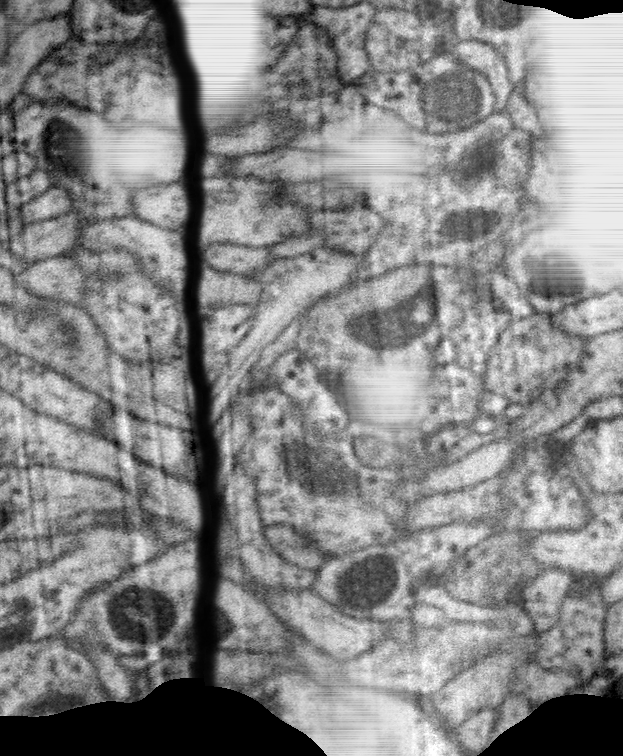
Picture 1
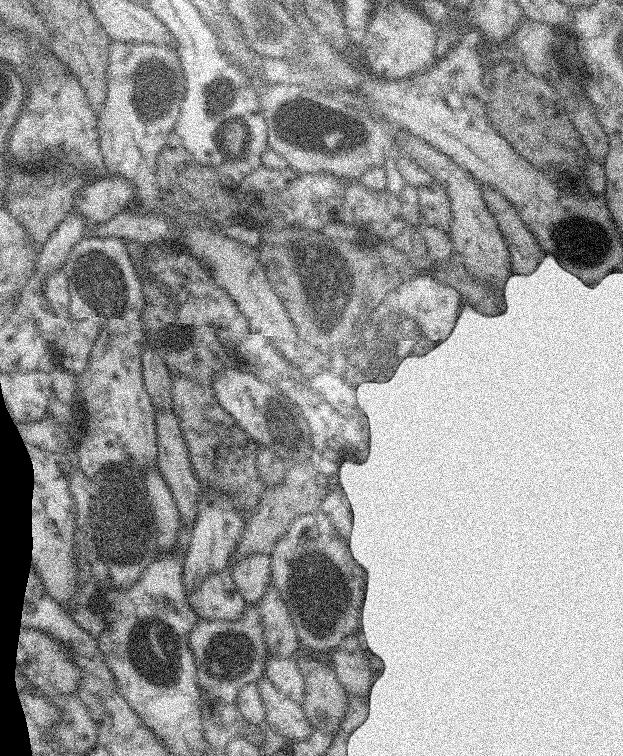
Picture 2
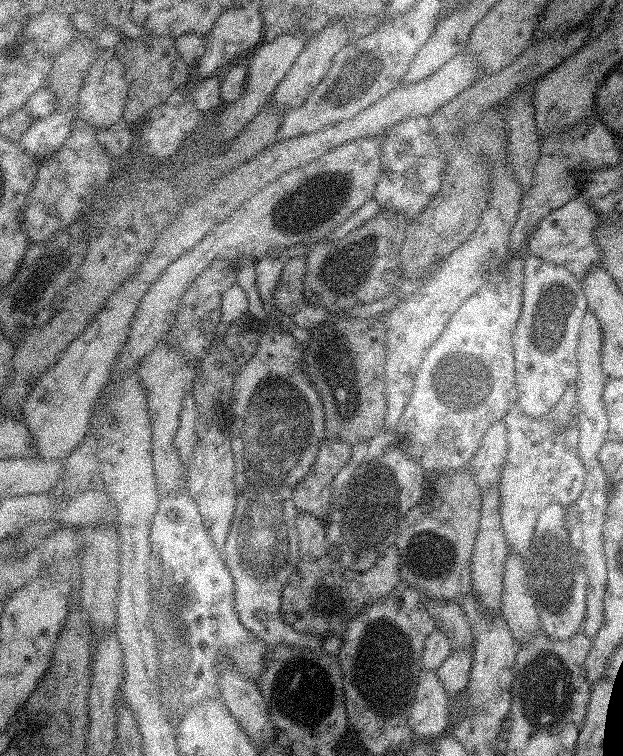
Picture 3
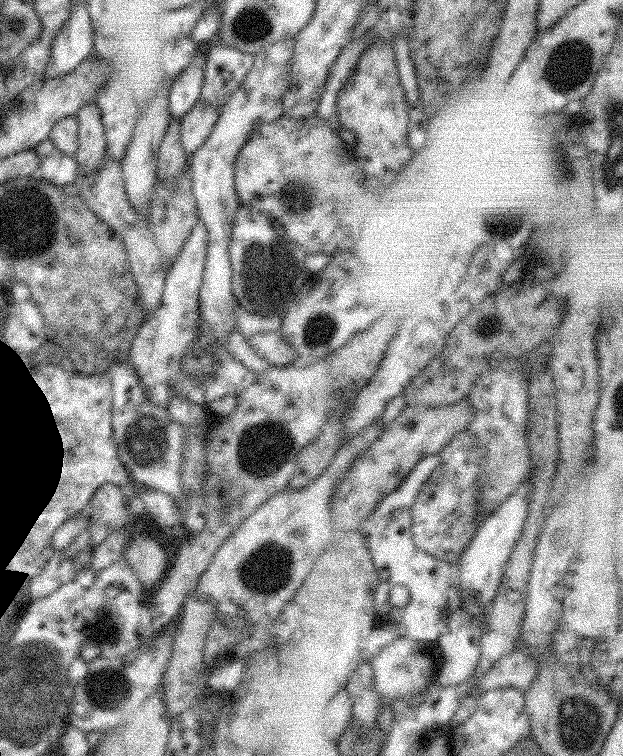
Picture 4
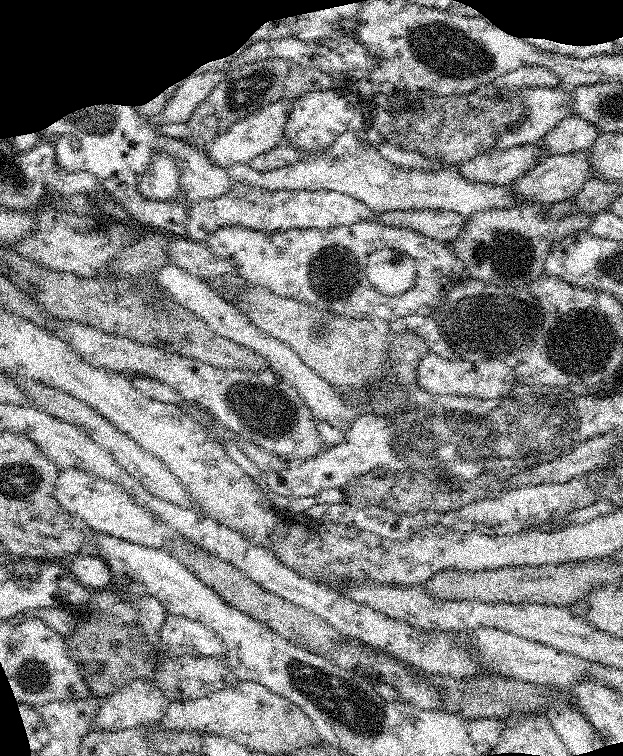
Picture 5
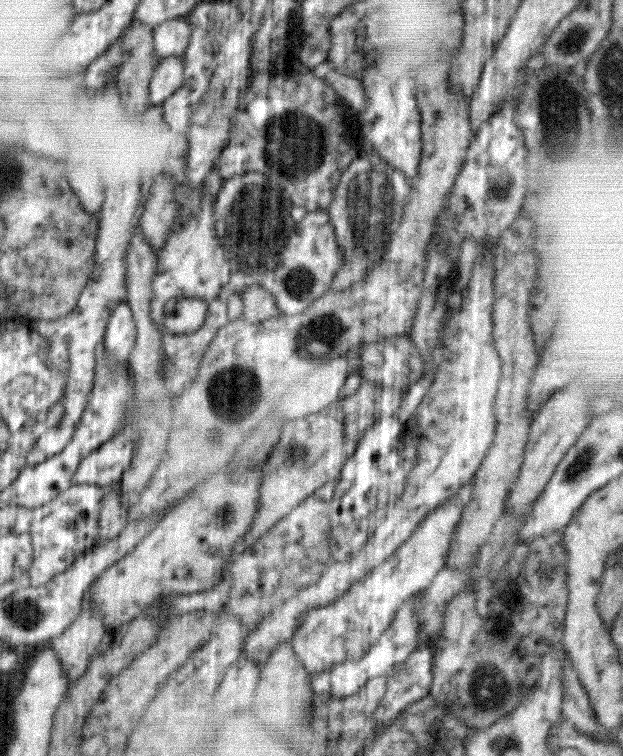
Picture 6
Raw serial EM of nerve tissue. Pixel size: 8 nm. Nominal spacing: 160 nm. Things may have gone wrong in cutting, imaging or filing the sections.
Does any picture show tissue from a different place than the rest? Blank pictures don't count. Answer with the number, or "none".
none

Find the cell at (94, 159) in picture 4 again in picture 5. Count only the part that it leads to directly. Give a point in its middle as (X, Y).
(502, 168)

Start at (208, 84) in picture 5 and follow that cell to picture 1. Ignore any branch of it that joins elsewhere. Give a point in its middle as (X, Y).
(516, 9)

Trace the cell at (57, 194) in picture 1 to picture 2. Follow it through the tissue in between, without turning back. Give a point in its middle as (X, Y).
(285, 675)

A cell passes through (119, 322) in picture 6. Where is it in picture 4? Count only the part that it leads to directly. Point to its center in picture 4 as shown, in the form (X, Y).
(165, 338)

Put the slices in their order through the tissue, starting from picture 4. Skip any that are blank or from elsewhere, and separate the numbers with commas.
4, 6, 5, 3, 2, 1

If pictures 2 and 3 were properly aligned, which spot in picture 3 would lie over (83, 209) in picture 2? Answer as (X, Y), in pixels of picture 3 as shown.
(561, 230)

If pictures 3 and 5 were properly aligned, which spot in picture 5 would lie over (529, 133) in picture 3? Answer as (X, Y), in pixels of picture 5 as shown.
(78, 270)

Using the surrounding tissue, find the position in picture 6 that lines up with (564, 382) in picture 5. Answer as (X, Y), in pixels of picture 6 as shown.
(327, 168)

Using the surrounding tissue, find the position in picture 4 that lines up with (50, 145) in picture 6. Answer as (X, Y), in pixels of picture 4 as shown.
(66, 191)

